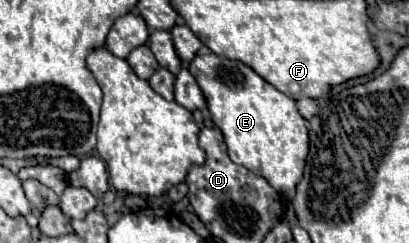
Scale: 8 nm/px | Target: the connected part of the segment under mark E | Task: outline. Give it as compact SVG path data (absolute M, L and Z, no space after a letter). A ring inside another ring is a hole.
M214 53L194 57L188 69L204 93L210 119L214 121L214 125L222 131L226 139L230 159L236 165L242 165L250 169L252 173L258 173L260 177L264 177L284 199L294 199L296 185L302 179L304 163L308 157L308 127L306 127L304 117L296 109L296 101L284 95L282 91L278 91L276 87L272 87L266 79L262 79L248 65L240 61L230 61L226 57L218 57Z

